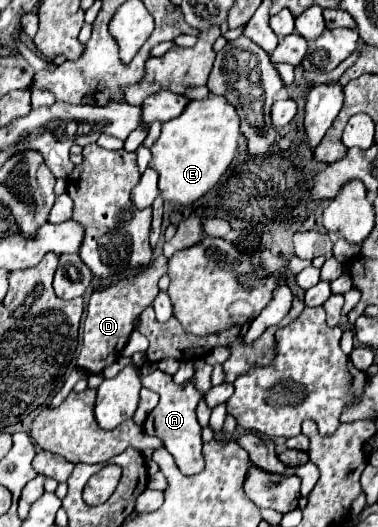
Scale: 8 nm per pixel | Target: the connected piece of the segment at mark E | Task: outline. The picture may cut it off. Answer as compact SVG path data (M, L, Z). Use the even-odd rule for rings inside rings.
M211 94L205 100L191 100L185 112L179 118L169 120L161 126L161 136L153 144L153 160L143 174L141 182L133 188L131 200L133 204L143 210L151 208L153 200L161 196L173 204L193 204L201 196L205 196L211 188L219 184L223 174L227 172L229 164L235 158L237 142L241 138L239 132L239 118L233 106L227 104L223 96ZM157 174L159 174L159 188L157 188Z

